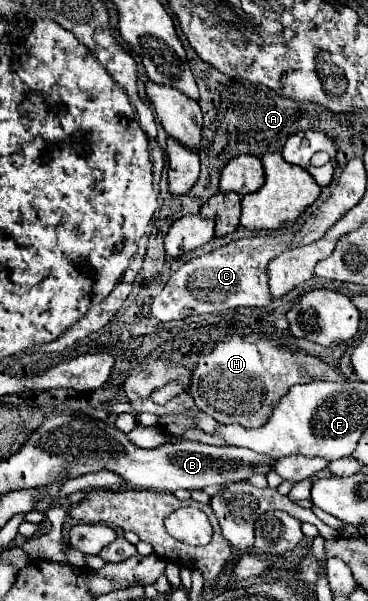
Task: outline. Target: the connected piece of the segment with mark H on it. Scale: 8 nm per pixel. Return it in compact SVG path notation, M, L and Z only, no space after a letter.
M250 334L230 336L218 342L210 352L204 352L192 372L188 392L196 406L216 422L258 428L268 422L274 406L294 384L308 384L312 380L342 382L344 378L316 356L276 348L268 338Z

